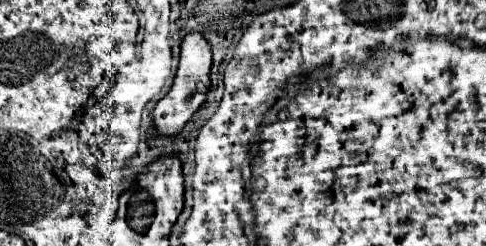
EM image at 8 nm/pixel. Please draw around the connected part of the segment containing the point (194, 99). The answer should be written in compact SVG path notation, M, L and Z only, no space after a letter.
M192 32L186 34L182 40L182 52L180 52L180 64L178 64L178 72L174 76L174 84L170 88L170 92L156 104L152 118L154 118L154 126L158 130L160 136L170 138L182 132L182 128L186 126L186 122L198 112L198 108L206 102L206 94L210 90L210 66L212 66L212 52L210 52L210 44L204 40L202 34Z

